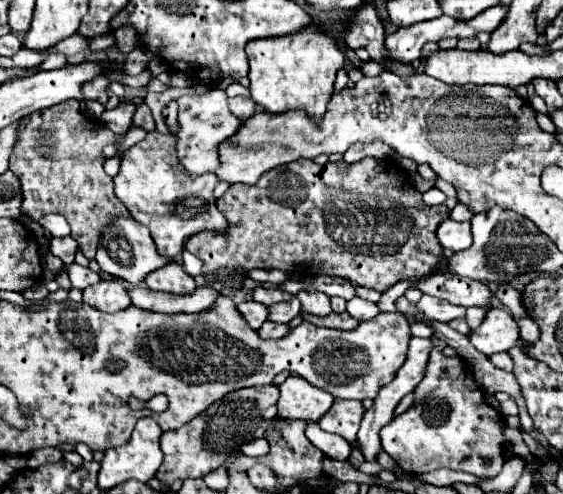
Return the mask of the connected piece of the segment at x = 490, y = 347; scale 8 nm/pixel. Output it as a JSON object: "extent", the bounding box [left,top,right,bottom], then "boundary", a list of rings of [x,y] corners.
{"extent":[469,308,519,356],"boundary":[[[489,308],[483,324],[469,334],[471,344],[485,356],[511,350],[517,338],[519,338],[517,322],[509,312],[497,310],[497,308]]]}

